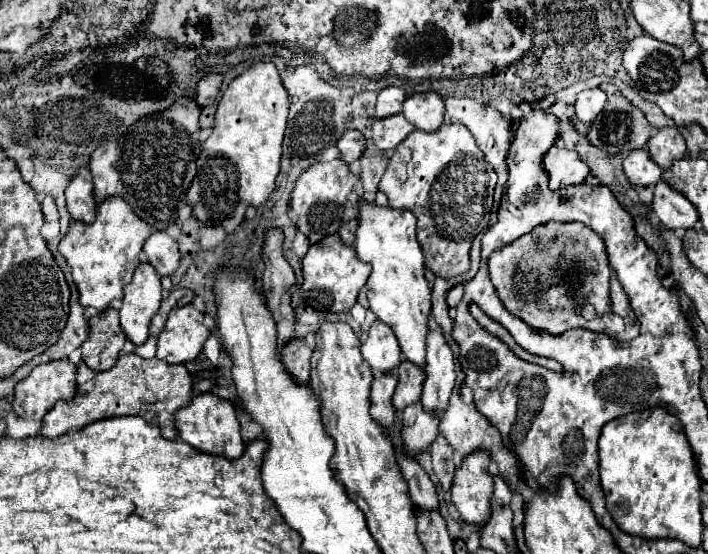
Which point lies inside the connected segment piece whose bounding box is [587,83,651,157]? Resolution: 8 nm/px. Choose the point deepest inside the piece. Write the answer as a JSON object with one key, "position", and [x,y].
{"position":[622,127]}

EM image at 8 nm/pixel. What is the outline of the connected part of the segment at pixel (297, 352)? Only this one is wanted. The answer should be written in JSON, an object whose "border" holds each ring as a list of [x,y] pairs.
{"border":[[[291,339],[281,349],[281,363],[297,383],[309,381],[309,359],[311,359],[311,349],[305,345],[305,339]]]}

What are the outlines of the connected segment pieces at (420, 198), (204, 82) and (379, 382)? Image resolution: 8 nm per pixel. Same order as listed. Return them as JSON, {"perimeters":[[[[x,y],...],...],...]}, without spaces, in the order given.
{"perimeters":[[[[445,123],[435,133],[415,129],[397,145],[387,171],[379,181],[379,191],[387,195],[389,207],[409,209],[417,217],[417,239],[427,269],[437,277],[449,279],[469,269],[471,241],[489,223],[495,181],[497,175],[493,167],[483,159],[481,149],[467,127],[461,123]]],[[[211,73],[197,83],[197,105],[199,107],[207,107],[215,101],[219,87],[221,87],[221,81],[223,81],[221,73]]],[[[381,375],[371,383],[371,417],[383,427],[391,427],[395,423],[395,409],[391,405],[395,387],[397,375]]]]}

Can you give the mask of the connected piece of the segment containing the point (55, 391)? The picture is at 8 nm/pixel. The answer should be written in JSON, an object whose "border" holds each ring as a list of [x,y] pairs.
{"border":[[[67,357],[35,367],[31,375],[15,387],[15,415],[41,421],[59,399],[71,399],[75,395],[75,373],[77,367]]]}

